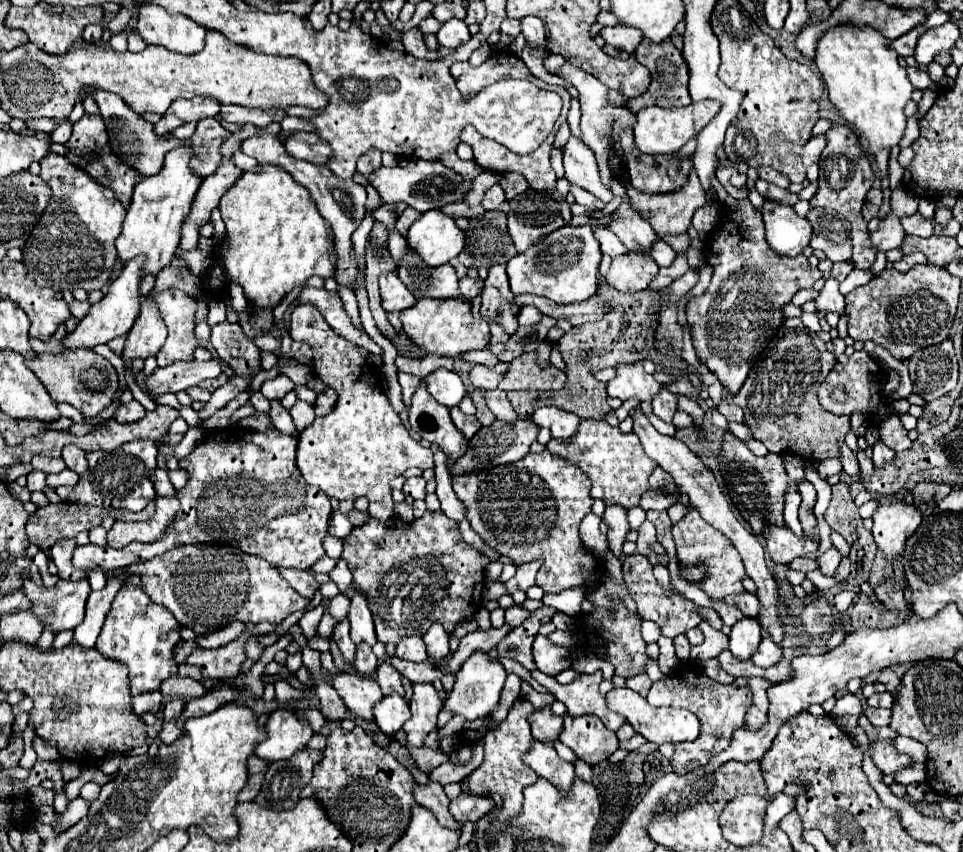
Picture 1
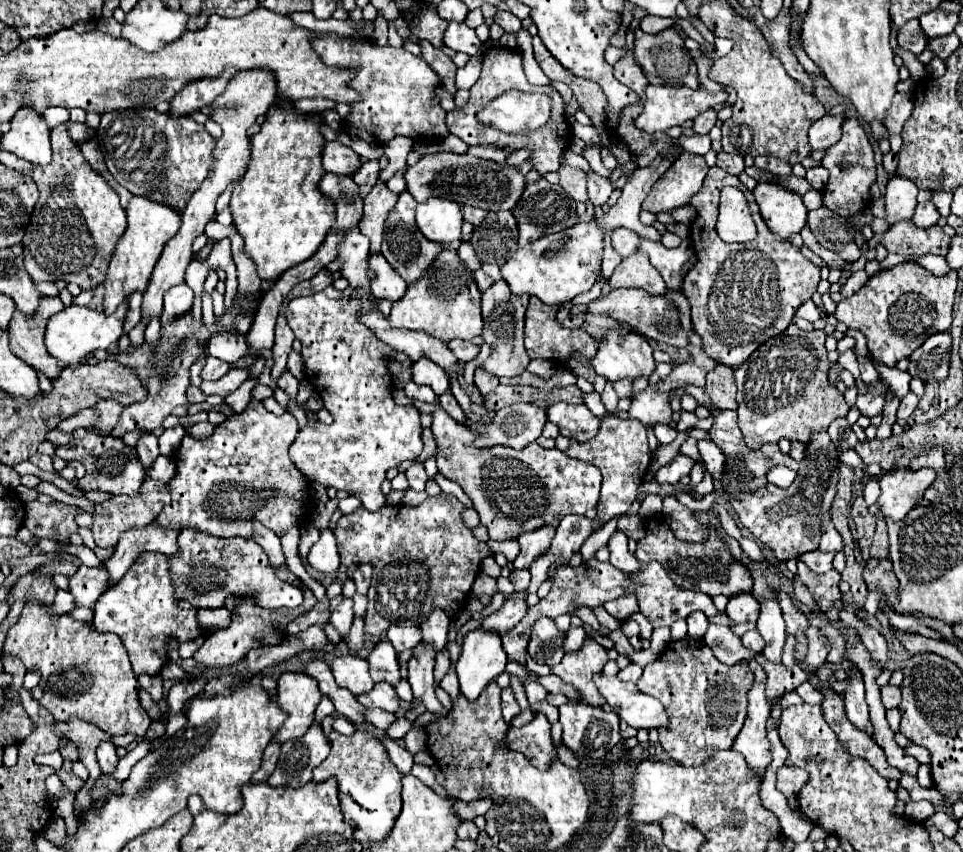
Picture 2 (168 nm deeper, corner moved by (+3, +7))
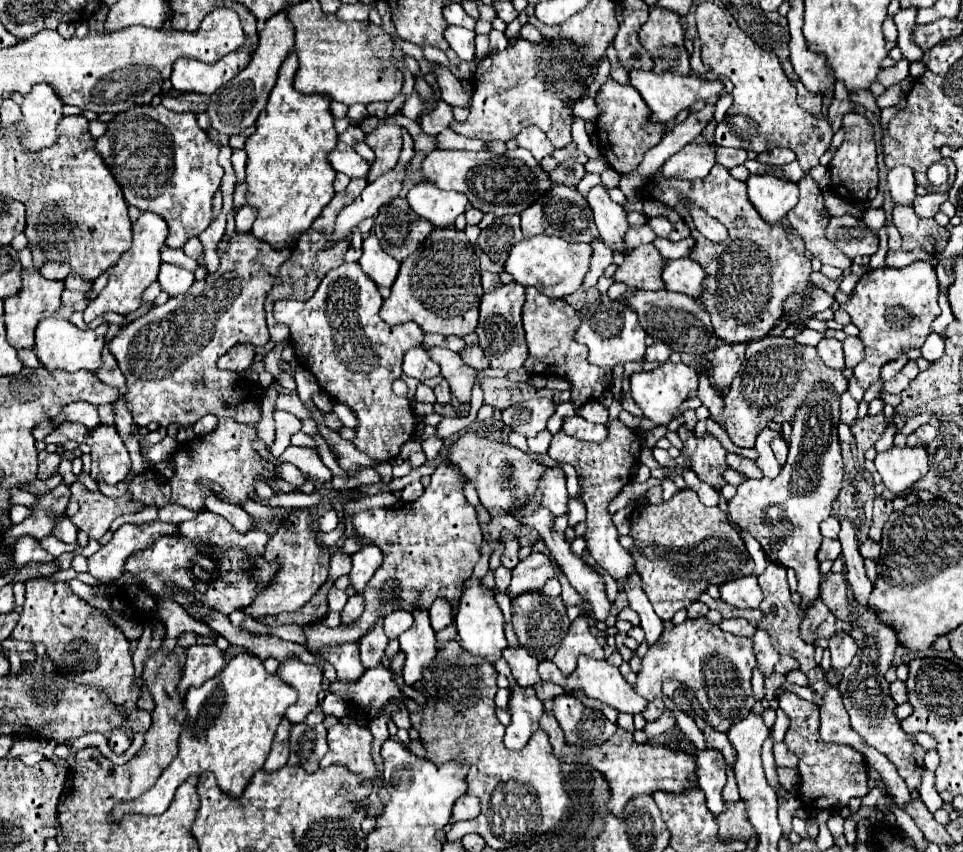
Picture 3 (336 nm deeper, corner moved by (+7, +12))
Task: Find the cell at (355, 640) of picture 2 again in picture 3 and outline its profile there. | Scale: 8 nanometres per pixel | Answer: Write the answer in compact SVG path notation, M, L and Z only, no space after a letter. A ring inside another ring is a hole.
M351 596L341 612L341 624L351 624L363 614L363 596Z

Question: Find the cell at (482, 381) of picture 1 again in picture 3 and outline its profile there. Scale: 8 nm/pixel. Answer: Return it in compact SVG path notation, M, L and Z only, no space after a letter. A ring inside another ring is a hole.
M517 282L505 284L501 288L483 294L479 306L479 326L475 334L479 336L479 346L485 352L487 360L491 362L491 368L517 370L527 360L527 344L525 344L525 332L521 324L523 304L525 304L525 288Z

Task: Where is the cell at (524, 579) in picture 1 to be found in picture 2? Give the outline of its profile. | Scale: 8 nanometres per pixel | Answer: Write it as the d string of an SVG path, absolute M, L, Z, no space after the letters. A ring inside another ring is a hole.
M555 521L555 525L543 525L539 529L533 529L531 533L523 533L517 537L517 541L521 545L521 553L513 561L515 569L529 569L529 565L551 545L557 525L559 525L559 521Z

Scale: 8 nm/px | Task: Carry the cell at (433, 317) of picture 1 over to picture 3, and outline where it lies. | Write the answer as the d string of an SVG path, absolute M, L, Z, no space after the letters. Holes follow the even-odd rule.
M443 228L443 230L433 230L431 236L419 246L419 250L409 256L399 270L399 276L395 284L391 286L391 296L383 300L381 306L381 318L395 326L395 324L405 324L405 322L415 322L425 334L455 334L455 336L467 336L475 332L477 328L477 316L479 316L479 300L483 296L481 288L481 270L479 270L479 258L469 244L465 232L457 232L455 228Z

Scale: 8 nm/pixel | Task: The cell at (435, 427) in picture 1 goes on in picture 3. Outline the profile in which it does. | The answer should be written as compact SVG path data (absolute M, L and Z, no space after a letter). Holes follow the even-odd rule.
M465 432L461 434L449 448L447 458L451 464L455 464L469 482L475 484L479 500L485 510L513 510L523 508L529 500L535 498L535 492L539 488L541 476L549 466L541 464L535 454L523 452L515 446L509 446L505 442L495 442L485 438L477 432Z

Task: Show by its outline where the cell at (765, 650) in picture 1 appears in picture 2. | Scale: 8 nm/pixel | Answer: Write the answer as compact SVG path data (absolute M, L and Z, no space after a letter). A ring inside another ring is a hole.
M757 629L743 633L743 637L741 637L741 643L743 643L747 649L751 649L751 651L757 651L757 653L761 653L761 651L763 651L763 645L765 645L765 641L763 641L763 637L759 637Z

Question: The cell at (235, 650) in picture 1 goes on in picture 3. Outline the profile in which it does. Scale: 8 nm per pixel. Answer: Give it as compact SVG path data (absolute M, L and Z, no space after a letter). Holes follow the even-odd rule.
M291 510L287 520L281 524L281 528L271 536L271 540L265 546L263 558L267 562L277 562L279 570L277 576L265 584L253 598L249 606L243 608L249 616L269 616L269 614L281 614L281 612L297 612L303 608L315 592L325 584L327 570L329 570L329 550L321 548L315 540L315 524L307 510Z

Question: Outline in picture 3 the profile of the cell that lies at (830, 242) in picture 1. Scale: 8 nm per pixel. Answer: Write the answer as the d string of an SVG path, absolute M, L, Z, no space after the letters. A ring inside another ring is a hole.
M855 216L829 218L825 238L833 242L851 260L857 256L873 256L879 248L879 238Z

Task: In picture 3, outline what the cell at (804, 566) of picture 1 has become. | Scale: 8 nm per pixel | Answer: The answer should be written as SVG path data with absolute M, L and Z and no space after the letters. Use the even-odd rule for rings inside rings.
M825 538L823 544L821 544L821 548L819 548L819 552L817 552L817 560L819 562L823 562L823 560L835 560L835 558L839 558L839 554L841 554L839 540Z

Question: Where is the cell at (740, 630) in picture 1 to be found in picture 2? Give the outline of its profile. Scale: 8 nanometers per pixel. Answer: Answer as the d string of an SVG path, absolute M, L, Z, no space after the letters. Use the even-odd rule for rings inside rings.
M737 593L735 597L729 597L725 613L737 625L743 625L743 623L753 625L759 617L759 601L755 601L755 597L751 597L751 593Z

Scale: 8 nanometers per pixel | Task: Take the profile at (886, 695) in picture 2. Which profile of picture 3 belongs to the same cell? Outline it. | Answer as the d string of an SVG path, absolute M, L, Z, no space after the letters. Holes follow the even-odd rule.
M895 680L889 688L891 688L891 698L895 700L895 704L907 702L907 690L905 690L905 684L901 680Z

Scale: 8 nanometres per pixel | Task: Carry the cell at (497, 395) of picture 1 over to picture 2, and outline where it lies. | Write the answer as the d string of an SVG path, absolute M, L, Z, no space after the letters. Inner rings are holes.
M477 367L475 369L475 385L477 385L477 389L481 391L481 395L487 395L487 393L491 393L495 387L497 387L497 377L495 375L491 375L491 373L487 373L483 367Z

